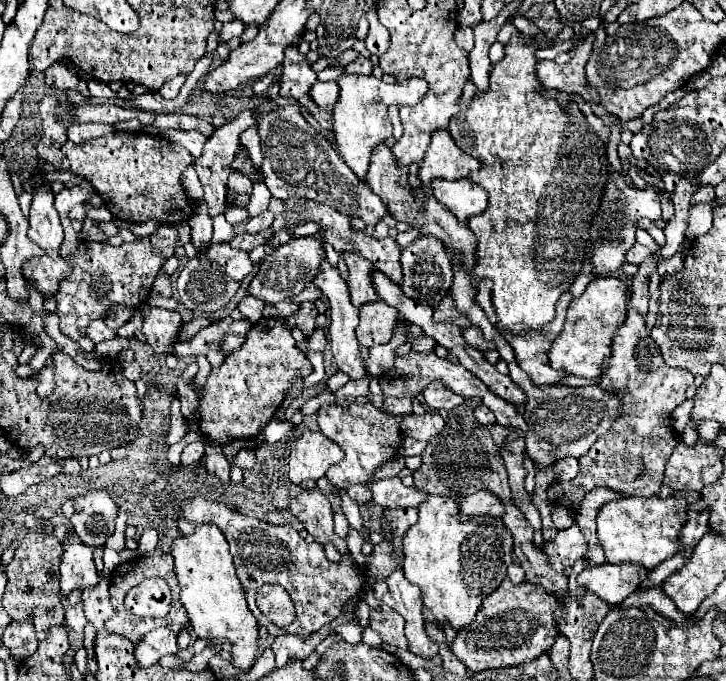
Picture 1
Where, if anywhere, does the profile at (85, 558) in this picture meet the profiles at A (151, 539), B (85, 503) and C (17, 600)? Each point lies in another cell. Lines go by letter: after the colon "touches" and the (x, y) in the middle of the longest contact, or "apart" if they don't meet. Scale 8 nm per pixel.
A: apart
B: touches (81, 539)
C: touches (59, 570)

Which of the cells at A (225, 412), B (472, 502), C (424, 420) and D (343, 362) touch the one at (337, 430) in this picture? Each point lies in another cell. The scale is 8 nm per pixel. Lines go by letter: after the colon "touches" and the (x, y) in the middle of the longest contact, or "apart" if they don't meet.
A: apart
B: apart
C: touches (399, 426)
D: apart

